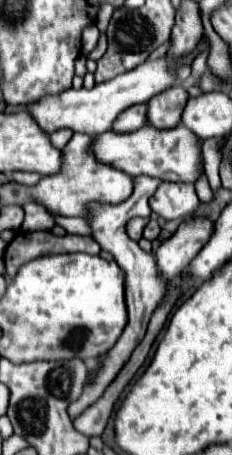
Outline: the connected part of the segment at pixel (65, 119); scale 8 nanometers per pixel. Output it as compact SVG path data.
M159 59L145 61L133 71L117 75L111 81L97 83L93 89L67 89L59 95L49 95L47 99L33 103L29 107L29 113L47 133L53 133L61 127L69 127L73 131L87 131L89 135L101 135L111 129L111 123L121 111L125 111L131 105L147 103L147 99L151 99L153 95L161 93L167 87L171 87L171 75L163 71L163 63L159 63Z

